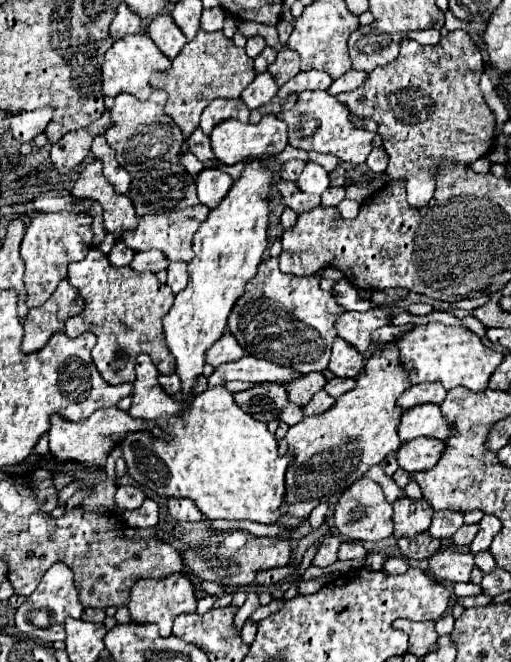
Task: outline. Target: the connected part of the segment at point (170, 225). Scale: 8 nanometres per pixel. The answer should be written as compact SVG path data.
M195 204L191 208L185 208L181 212L171 212L171 214L159 214L159 216L141 216L139 224L135 230L123 232L123 242L125 246L129 246L135 252L143 252L143 250L161 250L171 262L183 260L189 262L193 258L193 234L197 232L197 228L201 226L201 222L207 218L209 208L205 208L205 204Z

